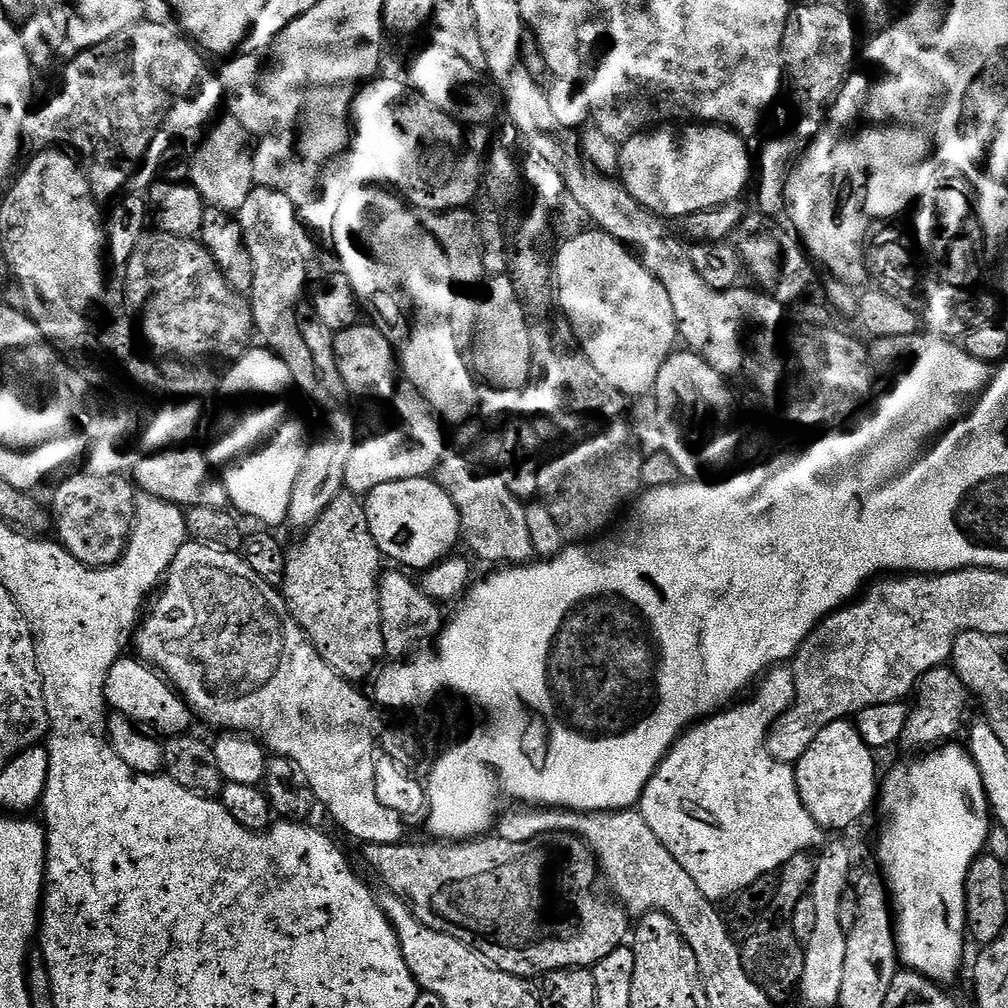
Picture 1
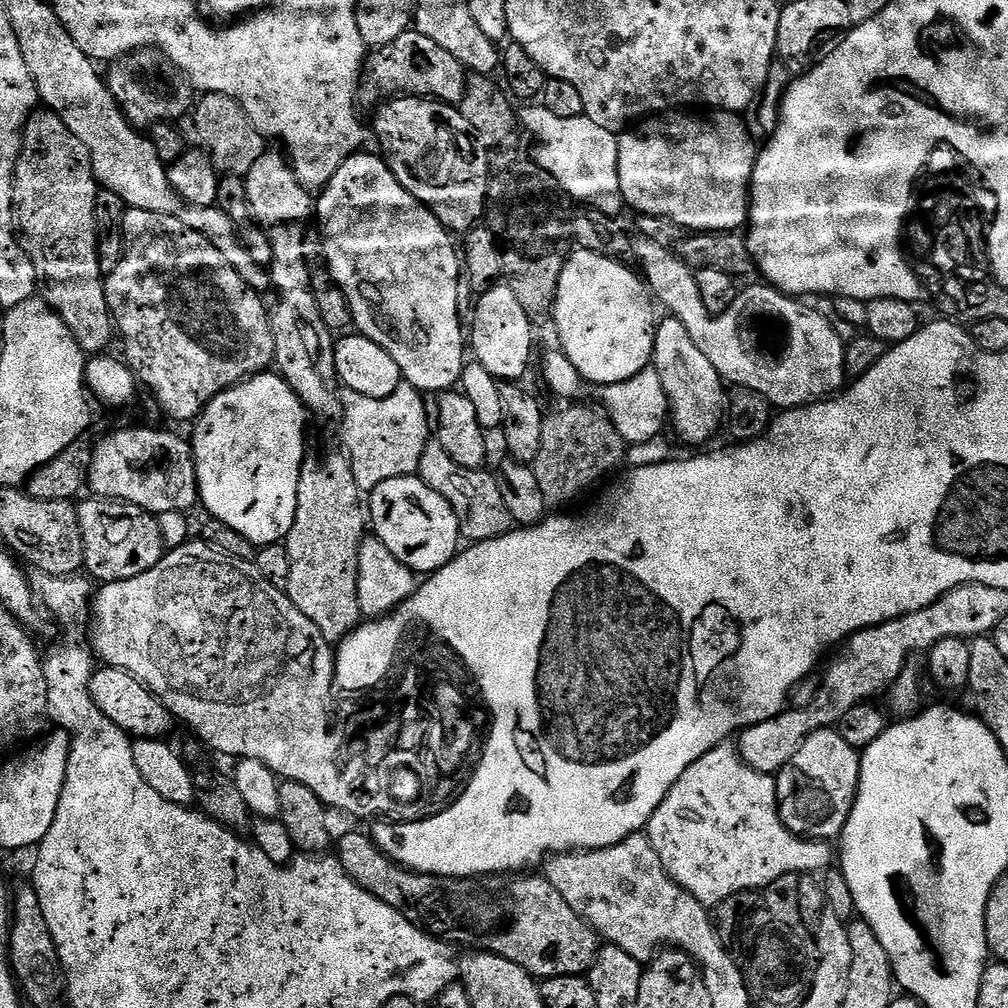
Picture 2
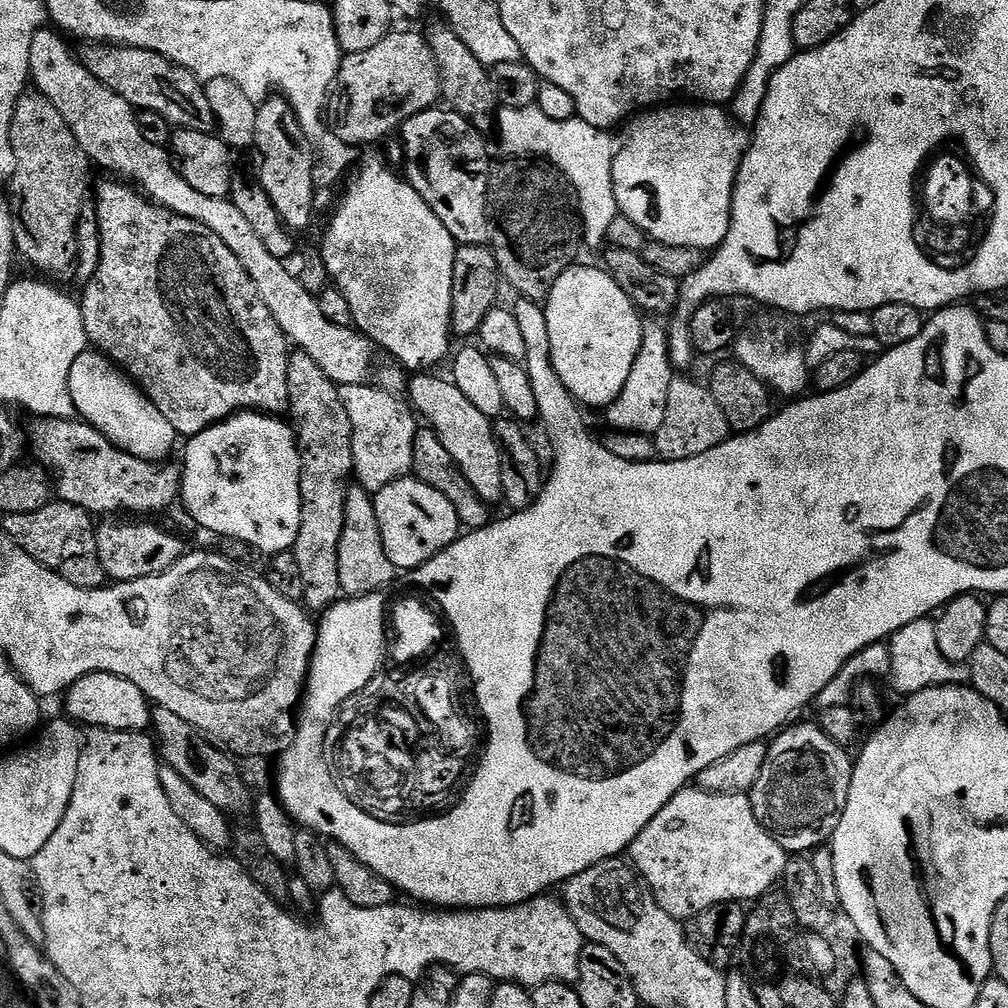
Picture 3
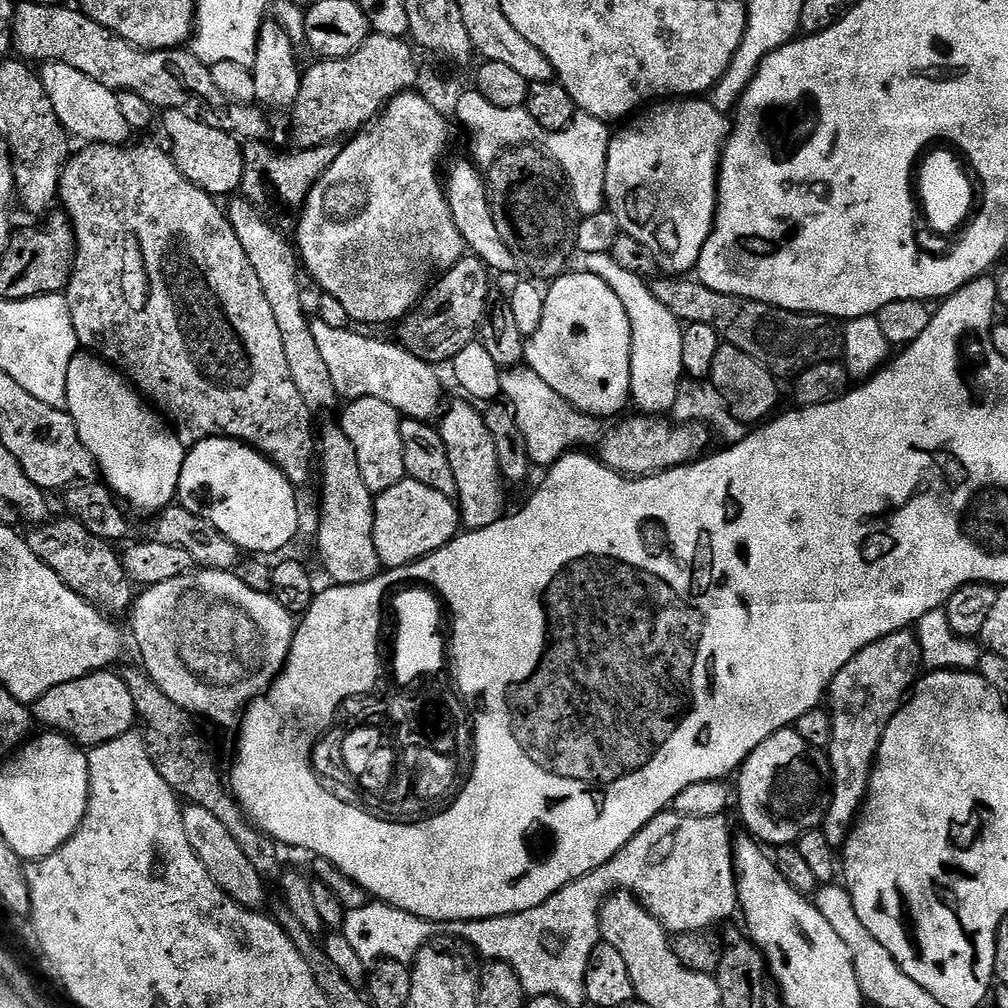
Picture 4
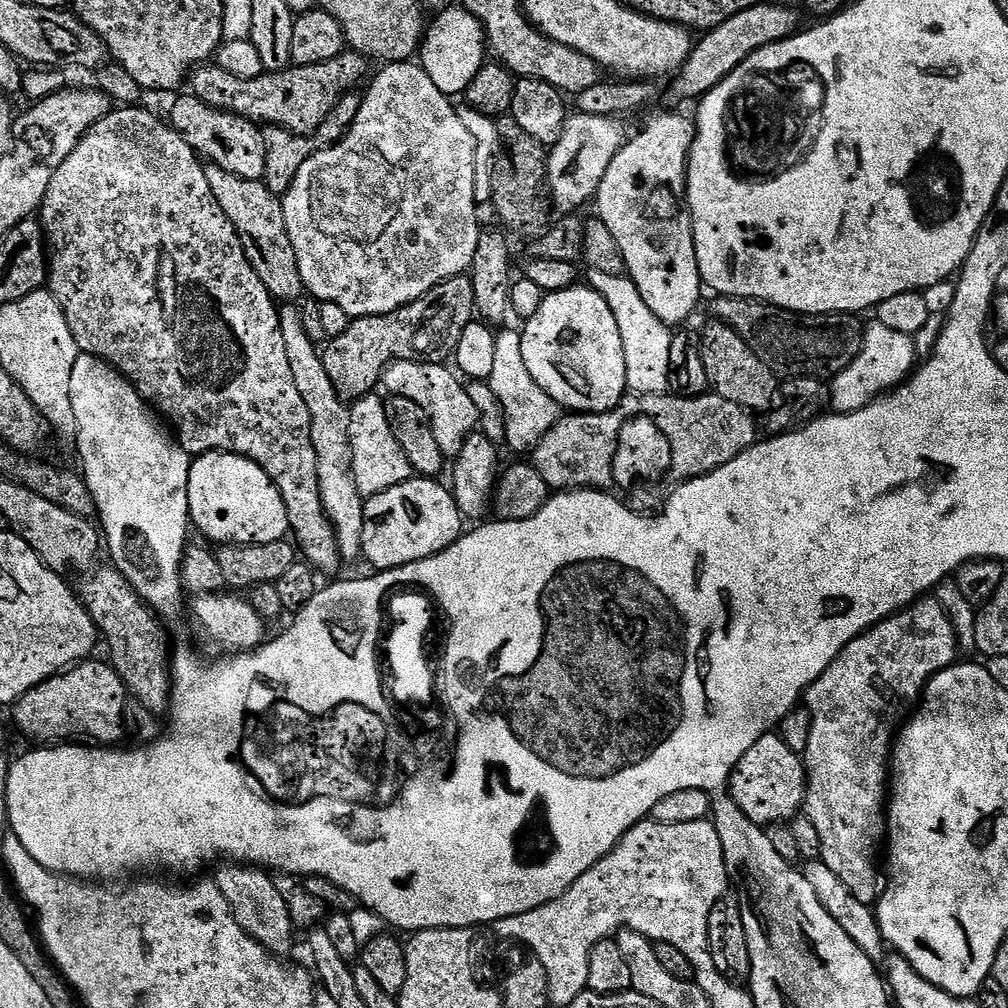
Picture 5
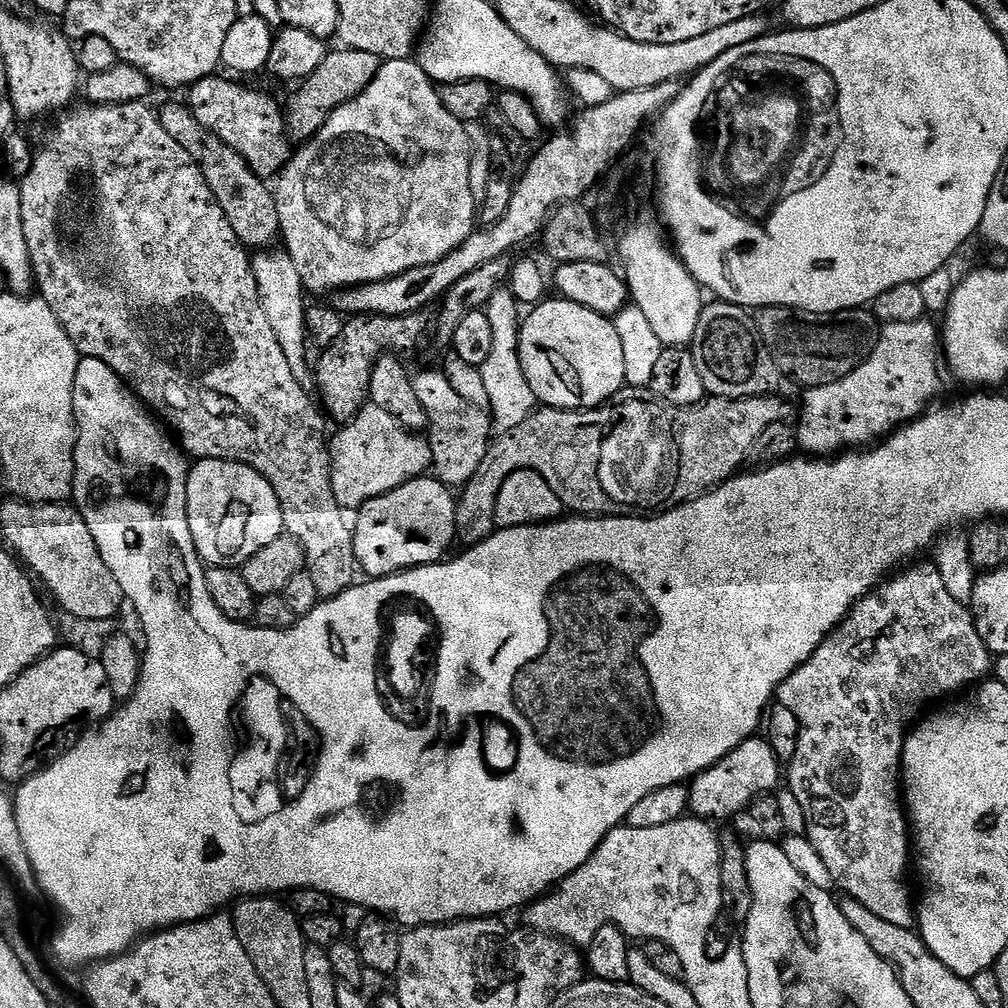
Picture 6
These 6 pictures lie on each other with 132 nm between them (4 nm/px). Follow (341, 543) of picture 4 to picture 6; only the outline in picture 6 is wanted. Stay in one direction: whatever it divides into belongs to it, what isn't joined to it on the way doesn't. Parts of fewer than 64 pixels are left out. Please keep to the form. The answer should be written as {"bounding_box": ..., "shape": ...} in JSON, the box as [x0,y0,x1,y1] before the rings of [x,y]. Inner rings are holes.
{"bounding_box":[252,250,314,390],"shape":[[[260,250],[252,256],[252,273],[258,282],[258,294],[262,302],[262,310],[266,310],[266,319],[270,322],[274,334],[278,338],[278,346],[282,346],[282,354],[286,354],[286,362],[290,362],[290,370],[294,370],[294,378],[305,390],[314,384],[314,372],[306,362],[306,346],[310,342],[306,326],[306,289],[302,282],[302,274],[298,274],[298,266],[294,266],[291,255],[287,251]]]}

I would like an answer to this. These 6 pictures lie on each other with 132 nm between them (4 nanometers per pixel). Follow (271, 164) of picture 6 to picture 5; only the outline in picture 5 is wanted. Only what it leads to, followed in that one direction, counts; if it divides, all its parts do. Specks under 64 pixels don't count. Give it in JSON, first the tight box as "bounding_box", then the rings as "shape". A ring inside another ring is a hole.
{"bounding_box":[172,94,266,180],"shape":[[[185,94],[172,104],[172,129],[196,151],[201,161],[217,164],[230,174],[247,180],[263,180],[266,170],[266,146],[263,131],[251,120],[236,116],[233,112],[223,112],[203,104],[198,97]]]}

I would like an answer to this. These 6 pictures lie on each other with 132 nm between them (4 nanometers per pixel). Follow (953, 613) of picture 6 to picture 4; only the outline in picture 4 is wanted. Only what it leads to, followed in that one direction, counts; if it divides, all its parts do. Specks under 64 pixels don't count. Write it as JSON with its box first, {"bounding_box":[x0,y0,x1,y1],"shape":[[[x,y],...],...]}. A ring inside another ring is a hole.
{"bounding_box":[822,631,920,846],"shape":[[[915,631],[895,632],[886,638],[878,638],[878,642],[870,642],[870,646],[838,670],[828,686],[826,700],[832,703],[832,741],[826,749],[830,799],[822,827],[833,846],[843,845],[848,839],[850,825],[860,815],[882,734],[915,685],[918,679],[916,668],[920,667],[920,647]]]}

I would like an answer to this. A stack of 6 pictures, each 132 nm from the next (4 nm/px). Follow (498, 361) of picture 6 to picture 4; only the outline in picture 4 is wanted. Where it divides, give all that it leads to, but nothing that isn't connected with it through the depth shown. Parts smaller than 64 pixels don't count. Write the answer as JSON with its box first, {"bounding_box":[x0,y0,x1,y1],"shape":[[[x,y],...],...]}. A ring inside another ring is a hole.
{"bounding_box":[500,366,606,466],"shape":[[[517,366],[507,369],[500,377],[500,391],[503,399],[510,405],[512,413],[516,415],[516,421],[522,430],[522,438],[526,438],[526,450],[533,465],[551,466],[564,453],[575,449],[577,446],[588,446],[584,444],[597,445],[604,436],[606,428],[605,425],[600,425],[603,424],[601,417],[591,416],[589,412],[581,412],[579,408],[574,408],[568,400],[562,399],[554,389],[546,386],[546,382],[542,382],[542,378],[538,378],[538,374],[533,368]]]}

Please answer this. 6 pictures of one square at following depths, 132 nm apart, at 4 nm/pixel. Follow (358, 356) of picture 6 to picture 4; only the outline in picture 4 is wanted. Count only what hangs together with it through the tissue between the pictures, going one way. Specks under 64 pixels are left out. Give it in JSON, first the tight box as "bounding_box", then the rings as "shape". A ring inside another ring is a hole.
{"bounding_box":[399,254,490,366],"shape":[[[471,254],[463,256],[425,291],[418,306],[399,321],[400,347],[433,366],[440,366],[443,360],[444,363],[451,362],[467,344],[477,339],[482,318],[490,307],[488,276],[490,269],[478,257]]]}

